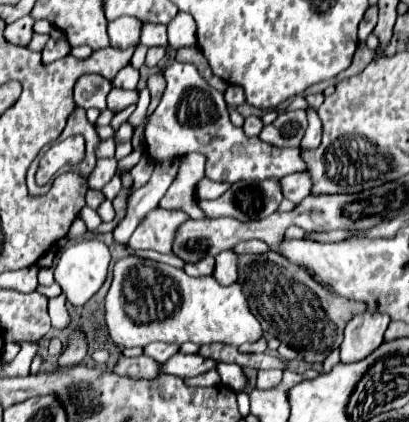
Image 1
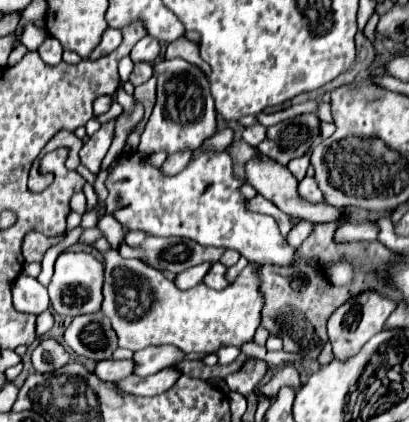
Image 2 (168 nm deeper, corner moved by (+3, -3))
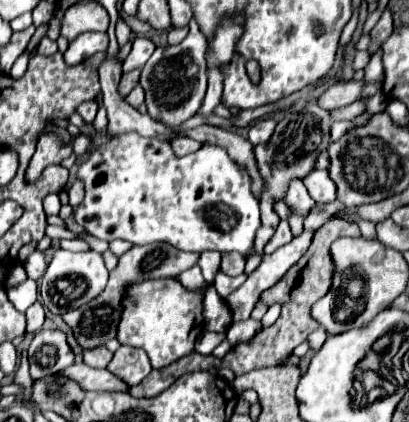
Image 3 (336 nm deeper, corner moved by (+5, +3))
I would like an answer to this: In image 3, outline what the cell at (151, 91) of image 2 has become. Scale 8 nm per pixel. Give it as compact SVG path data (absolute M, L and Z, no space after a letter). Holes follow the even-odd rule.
M136 86L136 88L134 88L130 94L128 94L126 102L128 102L130 106L134 106L136 110L146 112L146 108L144 108L144 92L142 92L142 88L140 88L140 86Z

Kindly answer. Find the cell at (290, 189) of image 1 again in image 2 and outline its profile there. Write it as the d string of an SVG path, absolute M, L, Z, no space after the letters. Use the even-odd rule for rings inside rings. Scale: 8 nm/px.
M304 176L304 178L298 182L298 194L302 194L302 198L304 198L306 202L324 202L322 192L320 192L316 180L310 178L310 176Z

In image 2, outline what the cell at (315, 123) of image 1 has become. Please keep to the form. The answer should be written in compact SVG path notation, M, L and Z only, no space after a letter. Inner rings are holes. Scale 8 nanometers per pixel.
M306 152L306 156L294 158L294 160L290 160L290 164L288 164L288 168L292 170L292 174L294 174L298 180L302 180L302 176L306 176L306 168L310 166L310 154L312 154L312 152Z

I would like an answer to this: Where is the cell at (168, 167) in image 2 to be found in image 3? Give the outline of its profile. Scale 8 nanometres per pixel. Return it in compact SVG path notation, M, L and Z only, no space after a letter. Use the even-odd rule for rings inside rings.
M176 138L176 140L172 140L172 148L178 156L186 156L186 154L196 152L200 148L200 142L190 140L190 138Z

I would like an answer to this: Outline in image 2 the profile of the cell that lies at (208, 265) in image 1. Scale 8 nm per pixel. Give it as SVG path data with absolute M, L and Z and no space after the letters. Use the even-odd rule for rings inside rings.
M214 262L214 264L210 266L210 270L208 270L208 274L204 276L202 284L206 284L208 288L214 288L214 290L220 290L220 288L228 286L228 282L226 282L226 278L224 278L224 272L226 272L226 266L220 264L220 262Z

